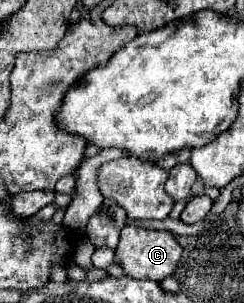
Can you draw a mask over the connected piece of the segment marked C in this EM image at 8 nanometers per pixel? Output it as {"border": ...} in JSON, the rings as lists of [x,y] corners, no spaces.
{"border":[[[126,226],[120,236],[120,244],[116,248],[116,262],[124,268],[126,276],[138,278],[138,280],[164,280],[166,276],[172,276],[178,268],[182,256],[182,246],[176,242],[174,234],[168,230],[152,230],[142,226]]]}

